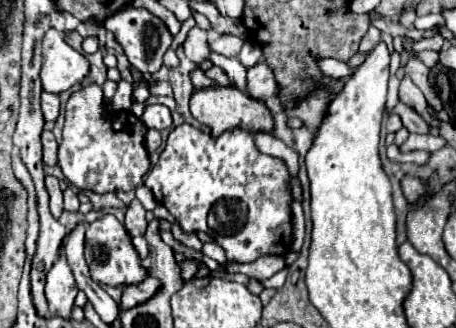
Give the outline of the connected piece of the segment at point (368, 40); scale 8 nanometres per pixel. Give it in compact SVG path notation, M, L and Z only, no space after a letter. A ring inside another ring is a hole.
M371 26L371 28L367 30L367 34L363 36L361 44L359 44L359 52L369 52L369 50L373 50L373 48L375 48L375 44L381 40L381 38L379 38L379 34L381 34L381 32L379 32L377 28L373 28L373 26Z

